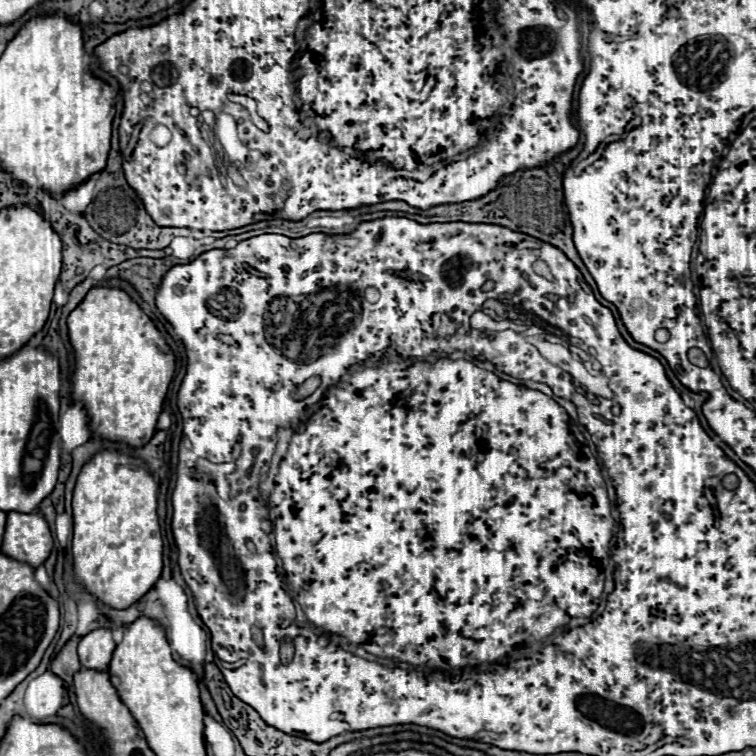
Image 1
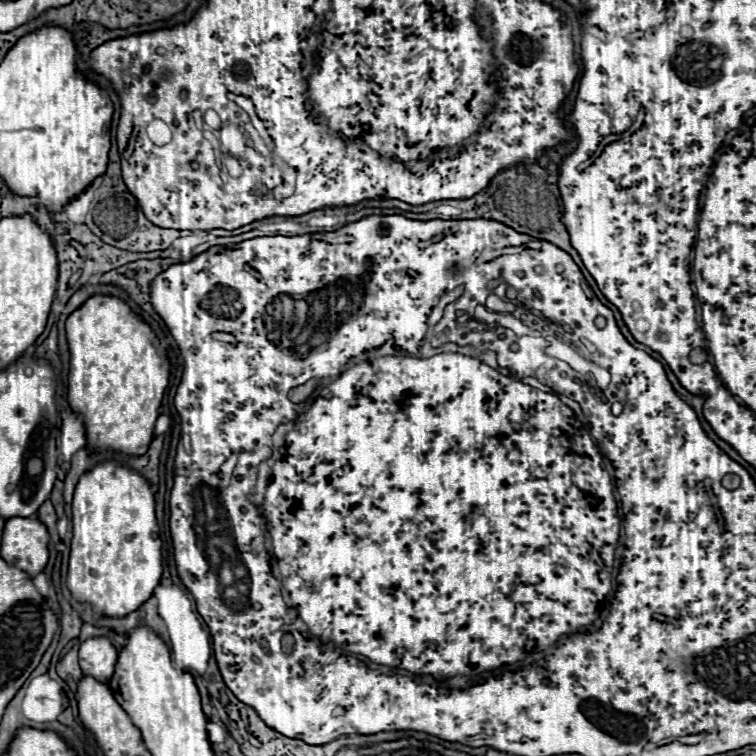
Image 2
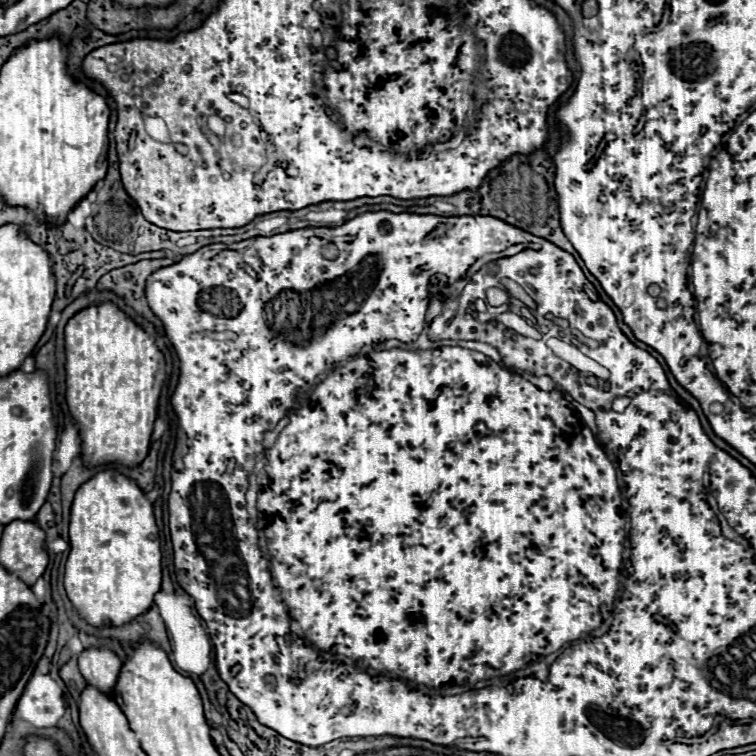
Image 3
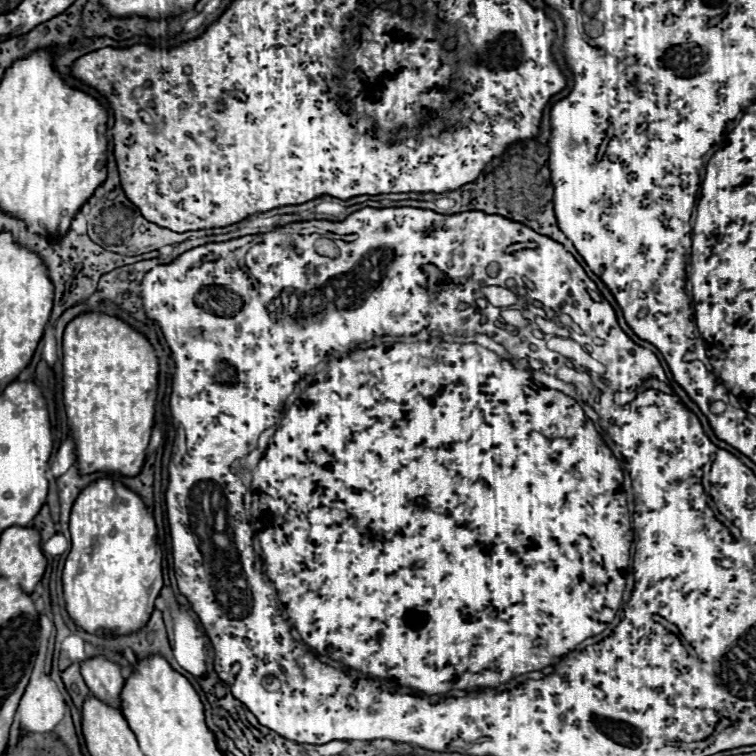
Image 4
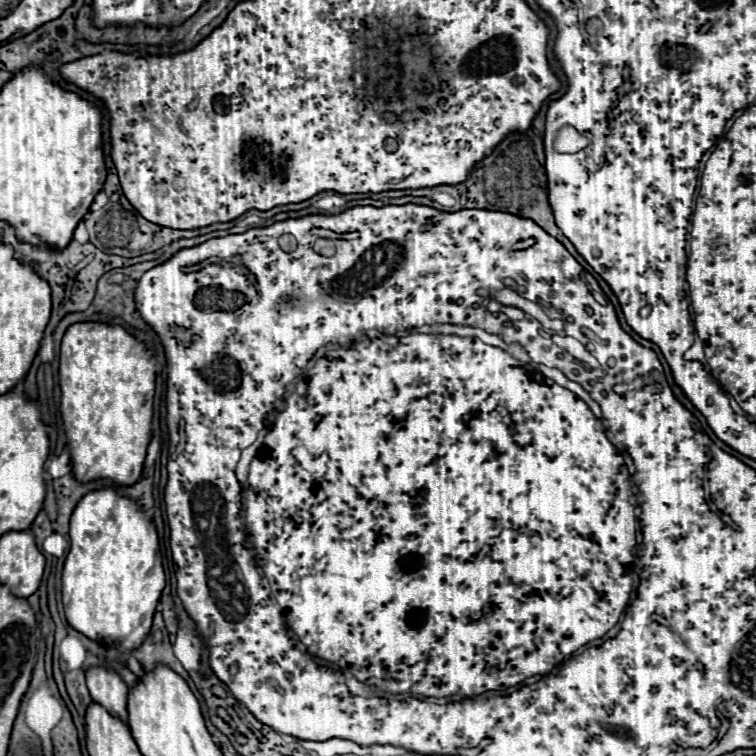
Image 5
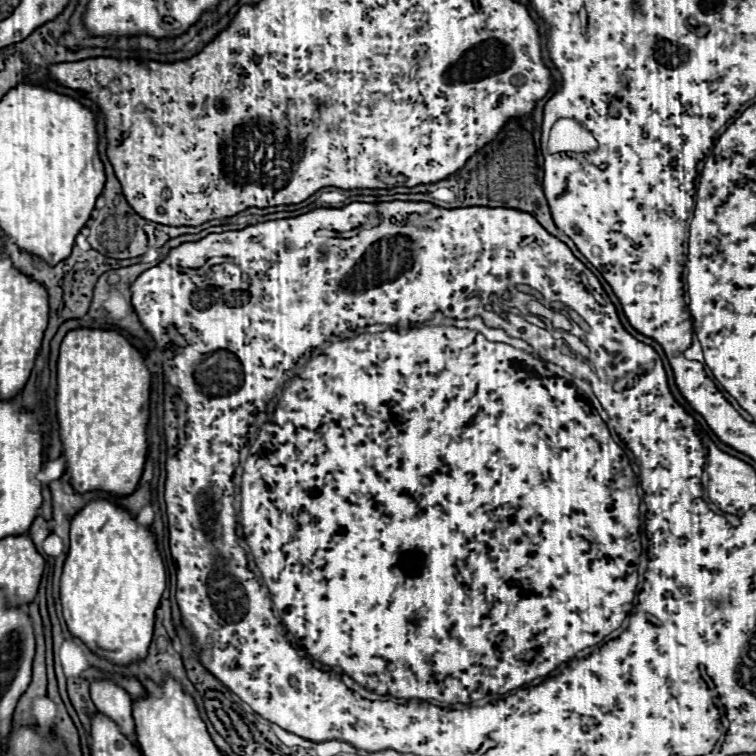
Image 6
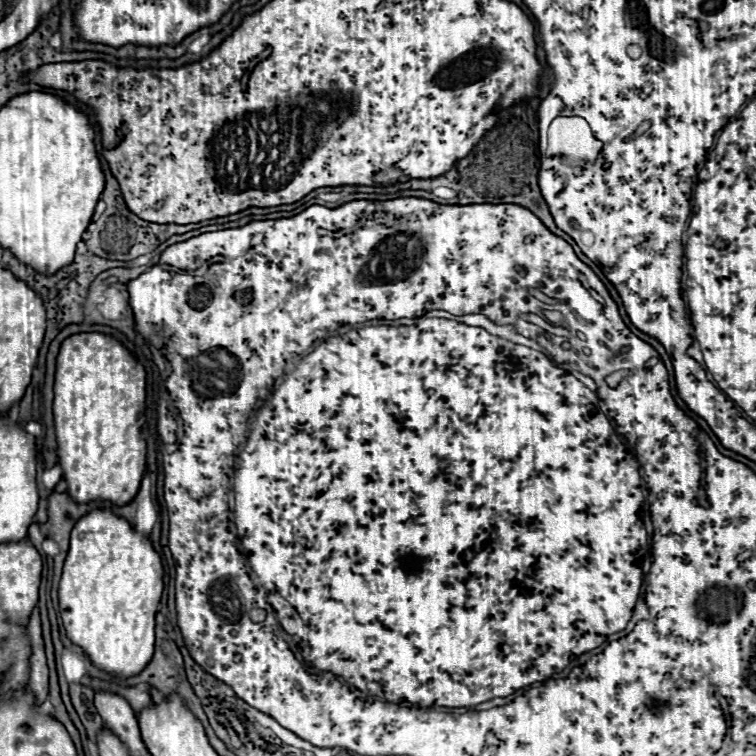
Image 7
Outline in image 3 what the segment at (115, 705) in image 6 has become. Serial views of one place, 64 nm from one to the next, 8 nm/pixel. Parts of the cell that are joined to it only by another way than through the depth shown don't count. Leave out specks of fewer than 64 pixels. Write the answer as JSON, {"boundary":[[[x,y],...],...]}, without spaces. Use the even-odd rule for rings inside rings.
{"boundary":[[[90,648],[78,656],[78,666],[82,676],[90,686],[102,690],[102,694],[112,696],[122,662],[118,656],[104,648]]]}

